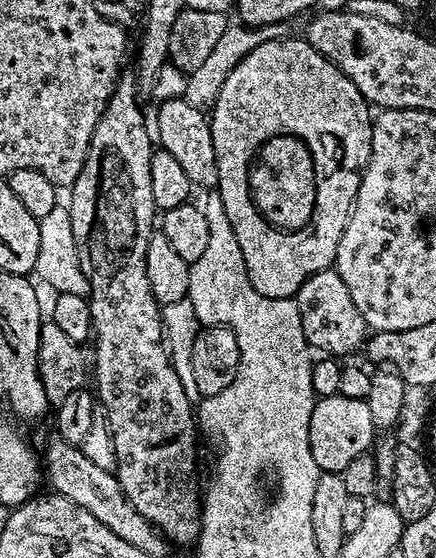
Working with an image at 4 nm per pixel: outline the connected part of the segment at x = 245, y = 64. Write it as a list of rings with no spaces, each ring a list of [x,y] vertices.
[[[285,38],[264,42],[252,50],[235,69],[224,79],[219,96],[209,109],[208,119],[212,130],[212,146],[216,146],[216,166],[218,167],[218,186],[216,195],[224,202],[224,214],[232,222],[232,231],[236,233],[236,242],[240,242],[240,254],[244,254],[244,266],[252,286],[260,294],[277,300],[288,300],[297,297],[300,286],[312,274],[331,267],[338,259],[338,247],[344,226],[354,207],[354,199],[360,186],[362,171],[370,156],[370,139],[372,138],[372,108],[356,90],[353,82],[331,62],[316,51],[304,38],[292,40]]]

